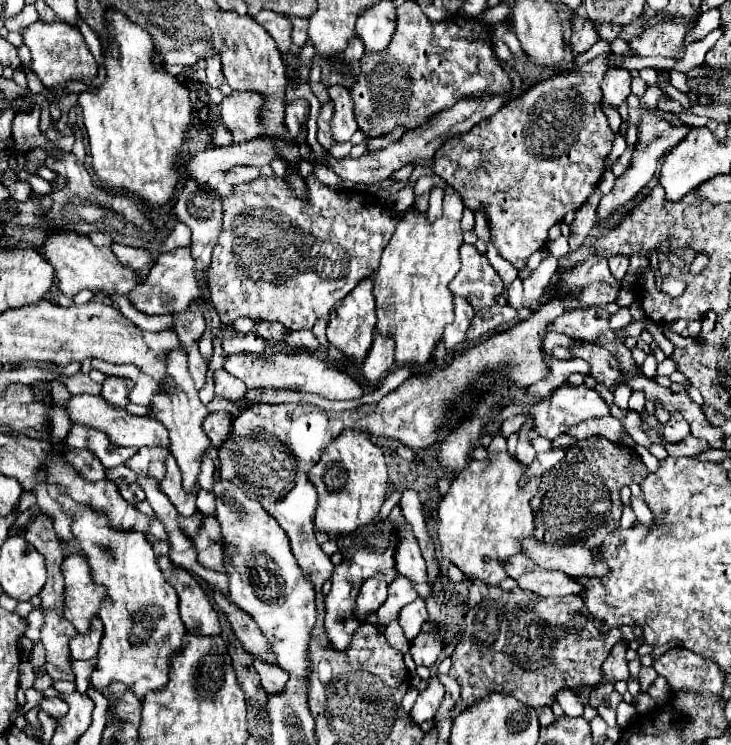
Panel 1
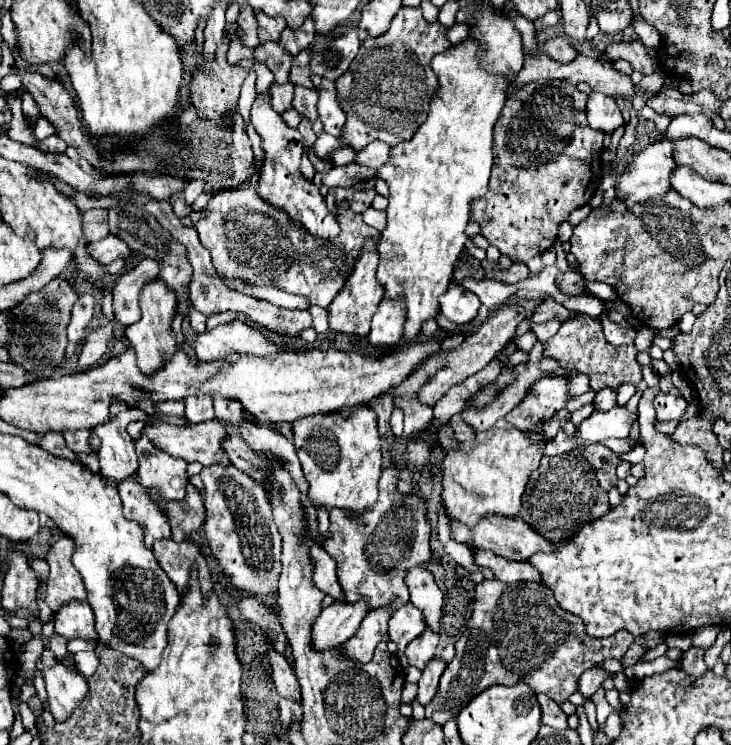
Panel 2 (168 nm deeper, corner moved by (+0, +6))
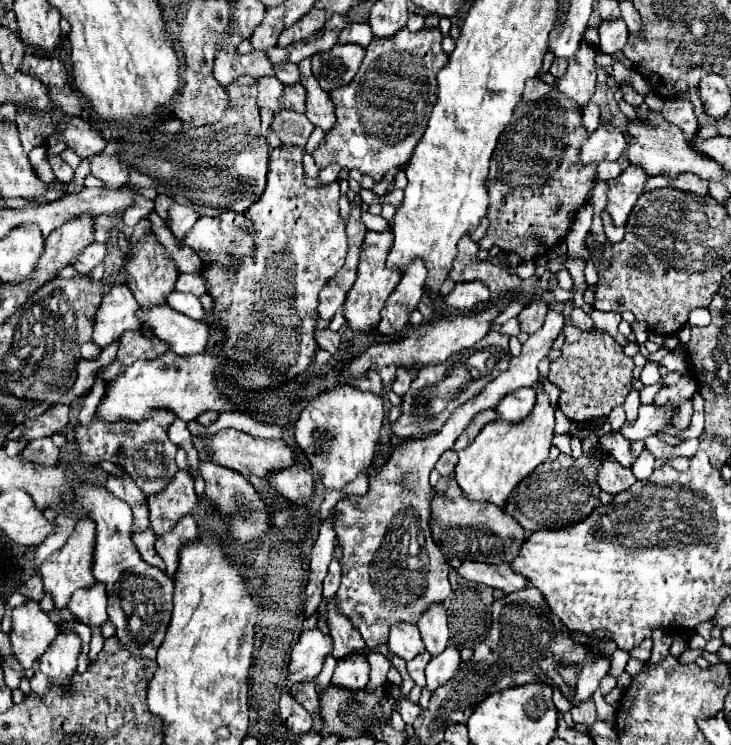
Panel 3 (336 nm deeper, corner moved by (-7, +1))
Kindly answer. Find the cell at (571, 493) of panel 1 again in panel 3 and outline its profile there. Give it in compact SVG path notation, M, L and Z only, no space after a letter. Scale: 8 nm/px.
M561 453L555 461L547 459L539 465L531 475L519 481L519 485L511 491L503 511L507 511L525 531L539 529L559 529L569 527L571 523L579 523L599 505L599 485L595 483L599 471L599 461L587 455L579 459L571 459Z

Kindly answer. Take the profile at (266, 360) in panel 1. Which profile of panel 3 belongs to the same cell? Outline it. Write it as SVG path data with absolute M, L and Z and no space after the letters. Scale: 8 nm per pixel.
M155 305L147 311L139 309L135 315L145 329L151 329L157 339L169 343L177 355L197 355L205 351L209 327L201 321L193 321L167 305Z

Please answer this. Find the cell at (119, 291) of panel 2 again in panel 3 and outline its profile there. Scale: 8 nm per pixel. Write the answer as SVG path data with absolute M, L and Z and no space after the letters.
M113 285L107 295L103 295L93 323L91 341L105 349L113 343L123 331L139 329L139 319L135 319L135 311L139 303L131 295L127 285Z

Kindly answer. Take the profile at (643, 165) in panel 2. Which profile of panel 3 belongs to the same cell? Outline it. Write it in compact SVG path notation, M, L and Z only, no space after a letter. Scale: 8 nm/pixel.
M627 167L617 179L607 181L607 205L605 211L609 213L613 225L625 225L627 217L631 213L631 207L635 205L635 199L643 193L647 177L639 167Z

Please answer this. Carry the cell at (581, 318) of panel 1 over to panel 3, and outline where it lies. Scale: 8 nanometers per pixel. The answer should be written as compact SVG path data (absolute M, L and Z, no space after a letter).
M531 301L529 307L525 307L521 313L519 313L519 325L521 325L521 331L525 333L535 333L541 325L543 325L543 315L547 313L547 307L539 301Z

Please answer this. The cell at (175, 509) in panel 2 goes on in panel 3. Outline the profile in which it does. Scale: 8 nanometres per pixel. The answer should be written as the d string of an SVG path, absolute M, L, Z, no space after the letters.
M179 469L163 491L149 495L147 499L151 511L151 529L155 535L167 533L179 517L191 513L197 507L193 479L185 469Z

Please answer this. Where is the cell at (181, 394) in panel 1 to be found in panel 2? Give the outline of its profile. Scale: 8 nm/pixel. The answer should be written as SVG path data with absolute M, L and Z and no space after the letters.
M156 278L156 282L150 282L148 286L144 286L140 296L140 308L142 308L142 318L136 324L130 324L126 328L126 338L136 350L140 372L146 376L152 376L180 350L180 344L172 330L172 320L176 318L176 294L172 294L164 286L164 282Z

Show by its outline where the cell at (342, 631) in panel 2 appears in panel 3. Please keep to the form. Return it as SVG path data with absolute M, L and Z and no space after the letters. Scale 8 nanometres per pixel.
M313 627L311 631L303 631L299 637L299 643L291 651L287 677L279 685L281 693L289 691L293 683L313 681L319 675L323 661L329 653L331 653L329 635L323 635L317 627Z

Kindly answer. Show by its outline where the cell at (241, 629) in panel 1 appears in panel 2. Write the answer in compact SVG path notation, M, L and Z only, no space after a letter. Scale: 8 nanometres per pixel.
M266 644L266 654L268 664L272 668L272 680L276 684L278 694L286 696L286 698L298 698L300 700L300 684L296 682L296 674L290 668L290 664L286 662L286 658L282 654L278 654L274 648L270 648Z

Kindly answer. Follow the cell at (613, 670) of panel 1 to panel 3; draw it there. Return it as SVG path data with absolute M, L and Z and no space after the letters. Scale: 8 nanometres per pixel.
M585 699L581 701L577 707L571 709L571 717L573 717L573 723L575 725L585 725L585 727L591 727L595 721L597 721L597 713L595 713L595 703L593 699Z

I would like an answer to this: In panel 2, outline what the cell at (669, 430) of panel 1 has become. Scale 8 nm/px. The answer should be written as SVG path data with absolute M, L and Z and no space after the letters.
M674 388L670 390L668 394L660 392L656 398L654 398L654 408L656 408L656 418L658 422L664 422L664 420L680 420L684 414L686 414L686 408L688 408L688 402L680 396L680 392Z

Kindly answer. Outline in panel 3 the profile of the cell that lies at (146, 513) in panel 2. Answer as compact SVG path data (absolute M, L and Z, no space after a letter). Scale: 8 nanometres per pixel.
M147 529L147 531L139 533L139 535L133 535L131 539L133 539L133 543L135 543L135 547L137 547L137 551L139 551L139 555L143 557L145 563L149 563L149 565L153 565L153 567L165 571L163 559L159 559L159 555L155 555L153 543L155 543L157 537L155 537L155 533L153 533L151 529Z

